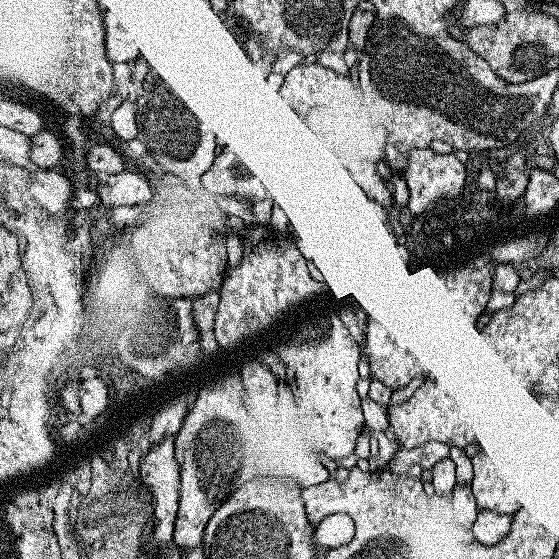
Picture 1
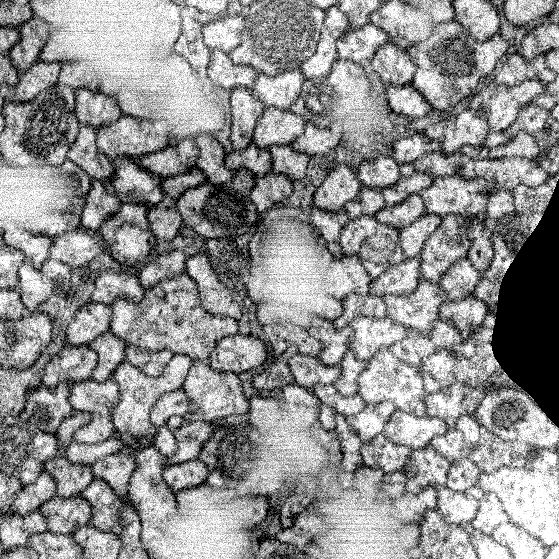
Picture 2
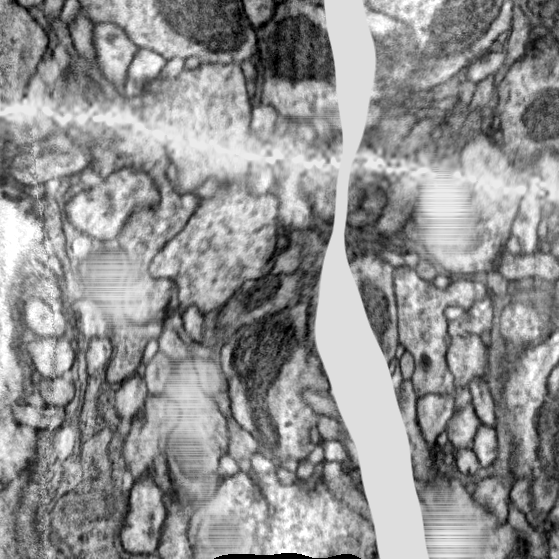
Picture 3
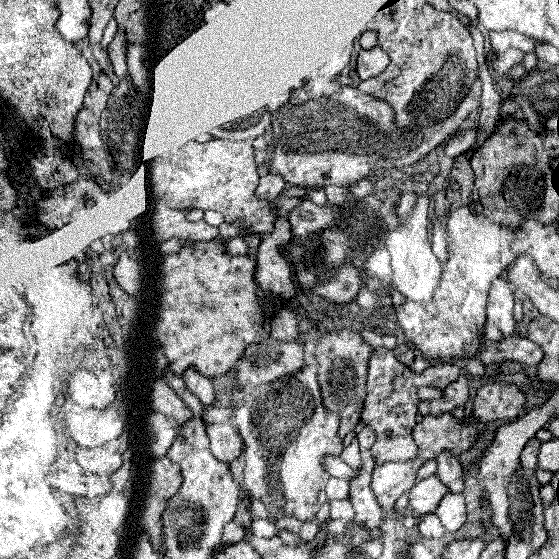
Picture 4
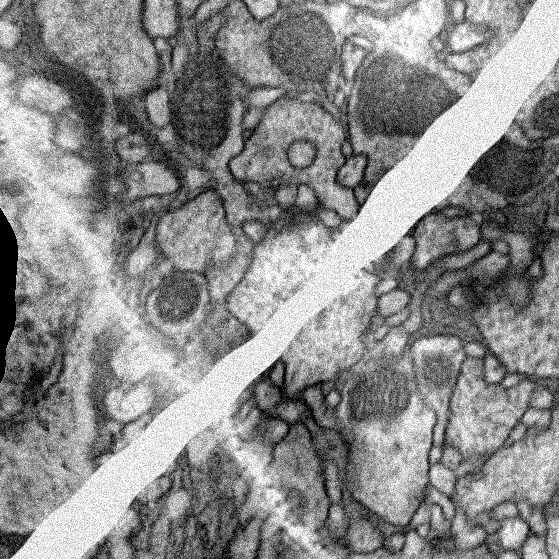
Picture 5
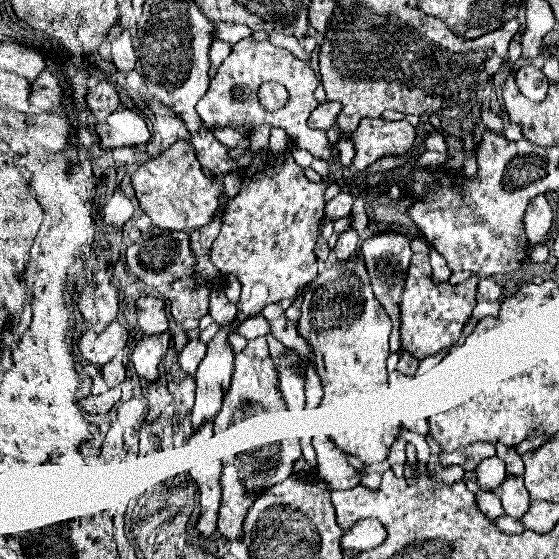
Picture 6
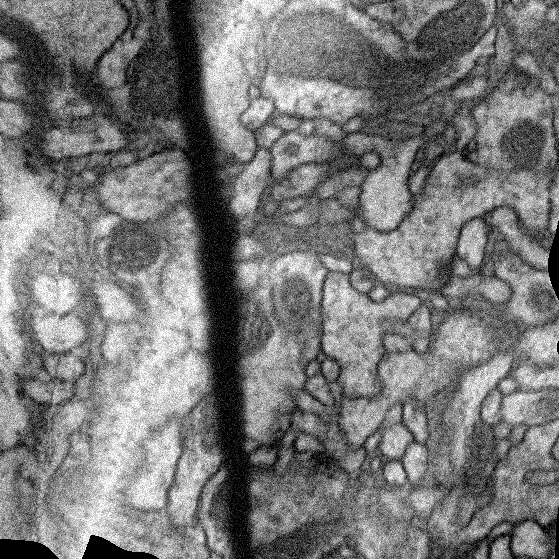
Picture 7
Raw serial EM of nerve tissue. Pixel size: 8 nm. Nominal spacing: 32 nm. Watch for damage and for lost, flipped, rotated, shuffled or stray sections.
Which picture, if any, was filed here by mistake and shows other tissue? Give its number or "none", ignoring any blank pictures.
2

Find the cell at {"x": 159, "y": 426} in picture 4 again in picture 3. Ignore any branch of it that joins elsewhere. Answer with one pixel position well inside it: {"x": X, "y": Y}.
{"x": 156, "y": 374}

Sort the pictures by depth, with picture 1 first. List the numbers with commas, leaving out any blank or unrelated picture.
1, 6, 5, 7, 4, 3

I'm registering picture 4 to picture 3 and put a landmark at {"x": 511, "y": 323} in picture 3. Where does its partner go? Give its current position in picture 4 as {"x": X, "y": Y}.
{"x": 487, "y": 401}

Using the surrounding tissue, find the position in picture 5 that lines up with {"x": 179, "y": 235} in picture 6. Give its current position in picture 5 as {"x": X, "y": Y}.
{"x": 200, "y": 278}

